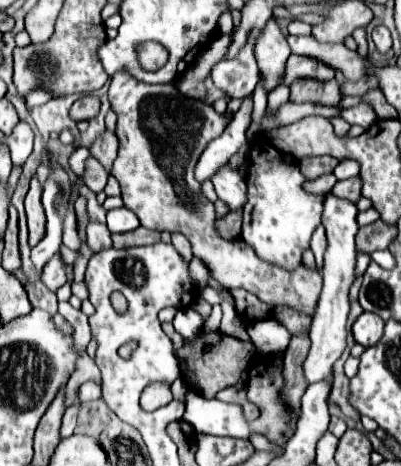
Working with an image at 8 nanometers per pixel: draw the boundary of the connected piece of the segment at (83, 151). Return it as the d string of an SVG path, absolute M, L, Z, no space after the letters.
M78 147L78 149L72 153L68 165L72 167L72 171L74 171L78 177L82 177L84 171L86 171L86 161L88 161L88 159L90 159L88 149L86 149L86 147Z

